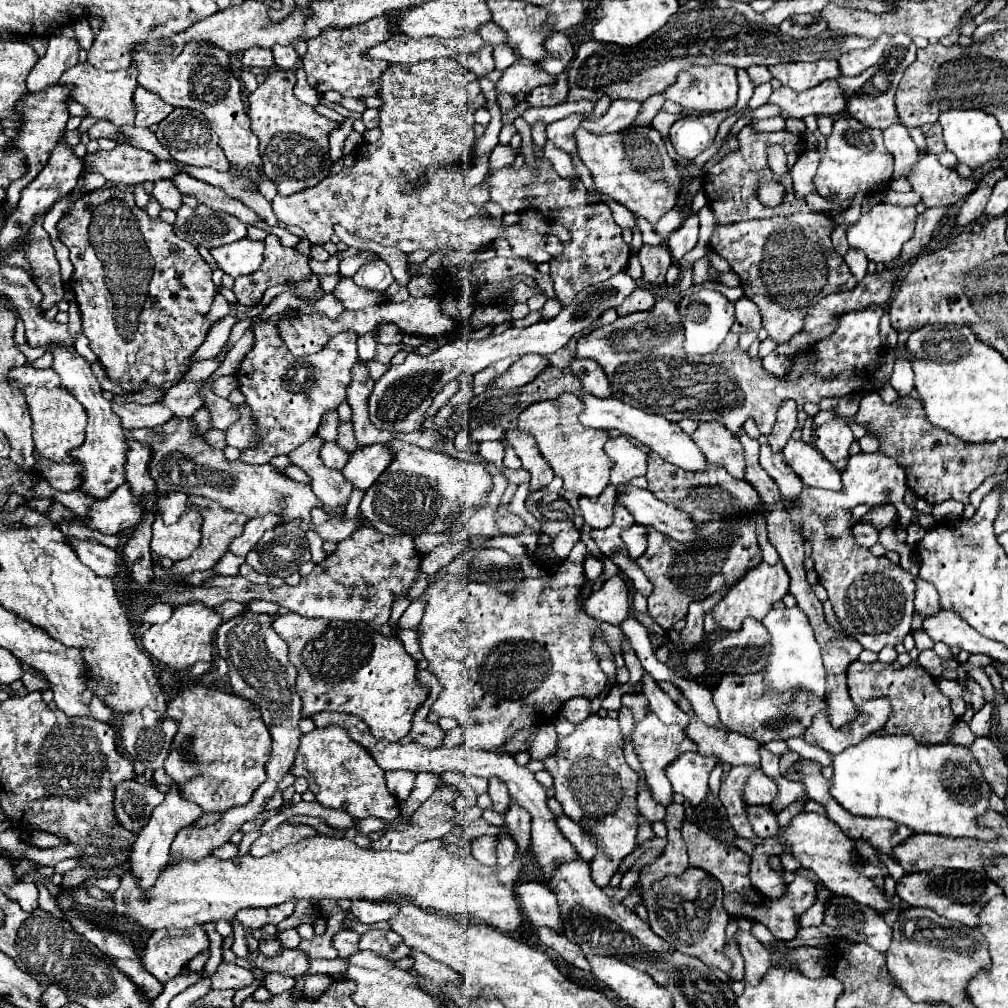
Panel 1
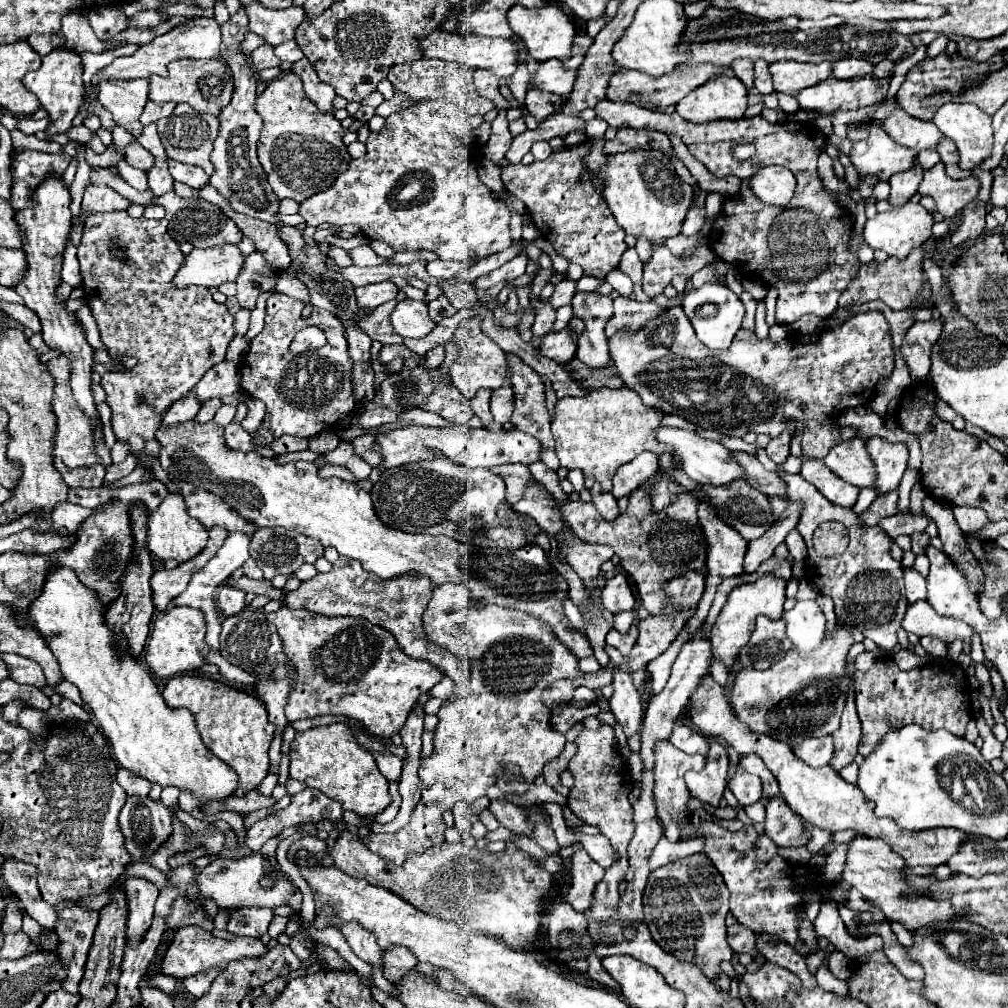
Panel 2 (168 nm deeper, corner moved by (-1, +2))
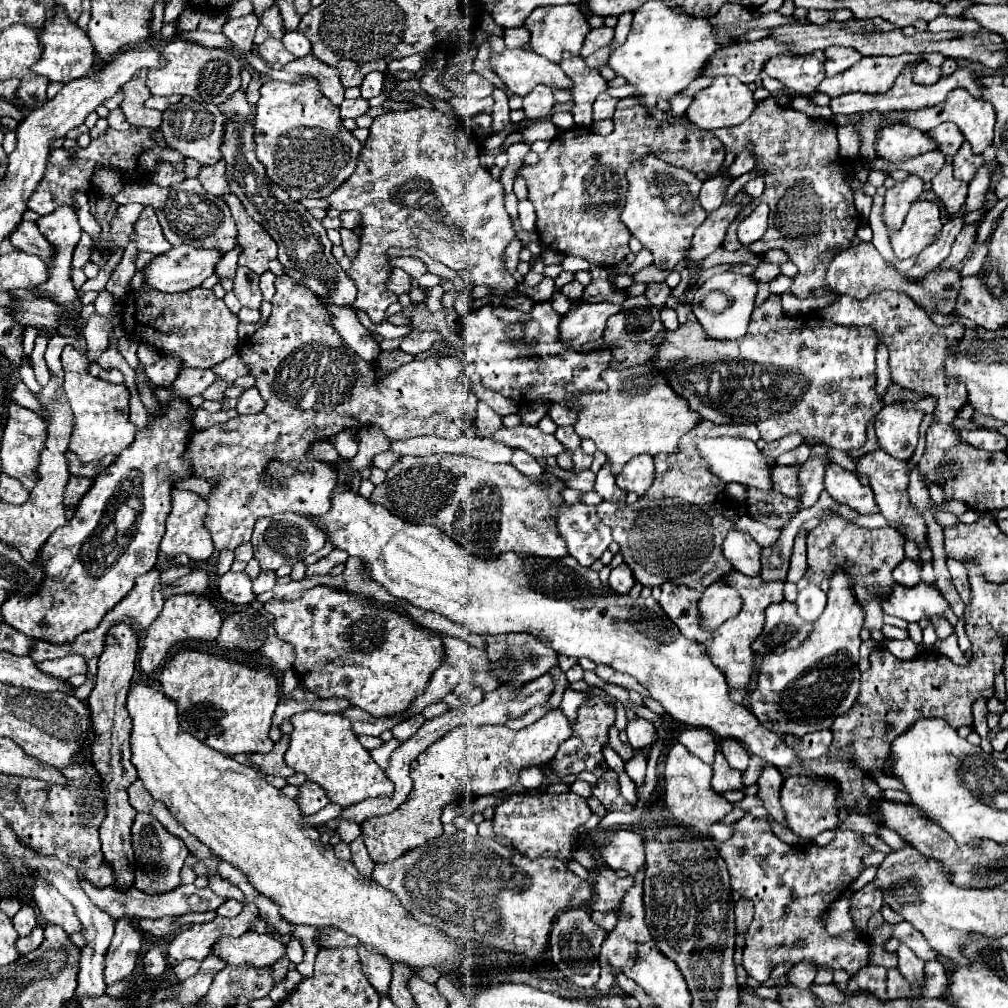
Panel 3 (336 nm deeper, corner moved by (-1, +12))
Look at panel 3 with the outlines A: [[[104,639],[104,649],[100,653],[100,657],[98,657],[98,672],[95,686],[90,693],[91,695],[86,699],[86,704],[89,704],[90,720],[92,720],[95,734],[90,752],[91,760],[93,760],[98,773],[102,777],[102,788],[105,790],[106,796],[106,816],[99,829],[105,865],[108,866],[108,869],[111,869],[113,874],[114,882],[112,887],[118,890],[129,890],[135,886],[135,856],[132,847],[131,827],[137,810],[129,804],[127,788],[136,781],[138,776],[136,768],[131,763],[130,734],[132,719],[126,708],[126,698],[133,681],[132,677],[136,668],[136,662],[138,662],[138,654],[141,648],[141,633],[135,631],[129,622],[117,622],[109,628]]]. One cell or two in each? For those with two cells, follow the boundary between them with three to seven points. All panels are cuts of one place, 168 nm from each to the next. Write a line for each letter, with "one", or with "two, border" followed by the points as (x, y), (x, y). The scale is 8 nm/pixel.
A: one

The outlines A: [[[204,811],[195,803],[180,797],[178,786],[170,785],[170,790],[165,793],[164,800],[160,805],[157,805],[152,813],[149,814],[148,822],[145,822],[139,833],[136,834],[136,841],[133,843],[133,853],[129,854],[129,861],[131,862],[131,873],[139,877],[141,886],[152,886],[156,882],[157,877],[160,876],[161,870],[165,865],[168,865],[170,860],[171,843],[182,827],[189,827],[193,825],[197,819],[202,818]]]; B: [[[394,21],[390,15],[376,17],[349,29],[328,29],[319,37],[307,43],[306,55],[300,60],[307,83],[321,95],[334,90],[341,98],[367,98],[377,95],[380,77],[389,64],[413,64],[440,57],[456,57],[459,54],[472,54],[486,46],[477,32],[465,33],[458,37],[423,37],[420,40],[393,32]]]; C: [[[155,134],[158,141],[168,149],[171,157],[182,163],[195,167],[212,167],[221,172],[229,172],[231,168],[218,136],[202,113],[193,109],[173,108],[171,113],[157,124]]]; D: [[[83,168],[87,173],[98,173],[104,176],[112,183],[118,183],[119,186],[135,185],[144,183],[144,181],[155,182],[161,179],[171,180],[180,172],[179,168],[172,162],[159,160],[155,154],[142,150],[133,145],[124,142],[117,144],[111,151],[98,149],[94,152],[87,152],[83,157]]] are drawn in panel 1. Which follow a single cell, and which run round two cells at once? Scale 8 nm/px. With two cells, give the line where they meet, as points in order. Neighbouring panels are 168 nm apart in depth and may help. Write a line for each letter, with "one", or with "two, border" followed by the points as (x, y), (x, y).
A: one
B: two, border (393, 32), (388, 38), (370, 46), (364, 52), (371, 59), (382, 59), (389, 63)
C: one
D: one

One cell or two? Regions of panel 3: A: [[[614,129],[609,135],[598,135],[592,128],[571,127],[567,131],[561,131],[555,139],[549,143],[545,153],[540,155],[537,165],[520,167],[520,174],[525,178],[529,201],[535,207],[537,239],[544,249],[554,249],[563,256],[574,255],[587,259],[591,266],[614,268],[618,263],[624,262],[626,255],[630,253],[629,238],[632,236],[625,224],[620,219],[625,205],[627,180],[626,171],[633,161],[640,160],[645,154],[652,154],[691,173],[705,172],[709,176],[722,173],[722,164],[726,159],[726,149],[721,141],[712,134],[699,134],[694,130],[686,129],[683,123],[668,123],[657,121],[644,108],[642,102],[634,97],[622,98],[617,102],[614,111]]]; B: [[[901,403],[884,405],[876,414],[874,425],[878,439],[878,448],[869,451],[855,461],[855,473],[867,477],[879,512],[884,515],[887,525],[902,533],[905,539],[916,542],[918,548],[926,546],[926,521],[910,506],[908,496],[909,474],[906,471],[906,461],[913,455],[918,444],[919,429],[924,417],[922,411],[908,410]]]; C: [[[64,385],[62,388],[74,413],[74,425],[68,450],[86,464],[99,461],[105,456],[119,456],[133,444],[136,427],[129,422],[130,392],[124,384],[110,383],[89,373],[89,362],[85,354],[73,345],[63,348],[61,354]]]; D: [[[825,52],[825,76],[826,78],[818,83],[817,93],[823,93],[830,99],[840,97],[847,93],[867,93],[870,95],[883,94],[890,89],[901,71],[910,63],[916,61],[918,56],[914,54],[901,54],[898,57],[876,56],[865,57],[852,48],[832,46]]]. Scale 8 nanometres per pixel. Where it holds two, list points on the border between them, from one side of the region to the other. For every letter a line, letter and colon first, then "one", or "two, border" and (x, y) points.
A: one
B: two, border (878, 448), (881, 448), (897, 460), (905, 461)
C: one
D: two, border (862, 56), (855, 64), (850, 65), (842, 72), (826, 77)

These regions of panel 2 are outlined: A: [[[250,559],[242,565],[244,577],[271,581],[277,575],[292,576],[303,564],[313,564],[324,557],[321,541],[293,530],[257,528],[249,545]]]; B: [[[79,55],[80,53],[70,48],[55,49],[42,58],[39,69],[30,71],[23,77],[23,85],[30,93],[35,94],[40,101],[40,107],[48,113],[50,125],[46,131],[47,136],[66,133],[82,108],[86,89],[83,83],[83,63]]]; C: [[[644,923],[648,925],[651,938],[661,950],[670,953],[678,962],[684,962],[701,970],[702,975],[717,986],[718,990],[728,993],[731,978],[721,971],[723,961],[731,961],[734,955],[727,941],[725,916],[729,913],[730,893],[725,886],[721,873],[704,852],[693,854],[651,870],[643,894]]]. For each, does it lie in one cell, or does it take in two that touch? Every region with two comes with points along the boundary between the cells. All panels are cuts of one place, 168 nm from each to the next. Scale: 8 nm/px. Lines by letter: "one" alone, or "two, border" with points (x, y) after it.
A: two, border (250, 558), (254, 560), (264, 579)
B: one
C: one

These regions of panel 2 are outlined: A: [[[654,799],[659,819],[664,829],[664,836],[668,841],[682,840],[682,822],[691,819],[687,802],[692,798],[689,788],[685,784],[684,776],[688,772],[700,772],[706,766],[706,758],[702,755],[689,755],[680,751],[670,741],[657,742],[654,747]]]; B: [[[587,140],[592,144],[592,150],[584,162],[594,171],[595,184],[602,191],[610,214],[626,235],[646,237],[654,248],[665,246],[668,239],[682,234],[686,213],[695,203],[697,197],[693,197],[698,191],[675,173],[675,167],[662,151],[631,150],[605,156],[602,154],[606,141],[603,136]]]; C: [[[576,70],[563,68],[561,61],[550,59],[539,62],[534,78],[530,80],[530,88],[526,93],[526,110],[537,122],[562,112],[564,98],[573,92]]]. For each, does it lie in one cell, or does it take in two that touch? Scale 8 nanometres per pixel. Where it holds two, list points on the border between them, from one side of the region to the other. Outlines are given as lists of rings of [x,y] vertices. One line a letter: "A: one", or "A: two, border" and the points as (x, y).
A: one
B: one
C: two, border (530, 88), (537, 87), (558, 94), (563, 98)

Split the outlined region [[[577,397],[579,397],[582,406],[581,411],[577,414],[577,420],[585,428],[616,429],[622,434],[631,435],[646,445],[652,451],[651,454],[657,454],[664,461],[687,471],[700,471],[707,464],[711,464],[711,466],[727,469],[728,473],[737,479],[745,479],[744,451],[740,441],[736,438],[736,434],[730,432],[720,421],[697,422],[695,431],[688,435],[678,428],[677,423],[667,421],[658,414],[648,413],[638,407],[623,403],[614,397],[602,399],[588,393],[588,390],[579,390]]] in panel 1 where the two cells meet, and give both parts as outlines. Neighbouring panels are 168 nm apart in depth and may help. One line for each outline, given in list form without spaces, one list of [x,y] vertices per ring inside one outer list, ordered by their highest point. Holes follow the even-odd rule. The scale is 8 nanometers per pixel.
[[[579,390],[577,397],[579,397],[582,406],[581,411],[577,414],[577,420],[583,427],[604,430],[616,429],[622,434],[631,435],[631,437],[646,445],[652,451],[651,454],[657,454],[664,461],[687,471],[700,471],[707,466],[703,453],[692,441],[691,435],[683,433],[678,428],[677,423],[667,421],[658,414],[648,413],[611,396],[606,399],[595,397],[592,393],[588,393],[588,390]]]
[[[720,421],[697,422],[691,439],[703,453],[707,464],[727,469],[737,479],[745,479],[744,451],[736,434],[729,431]]]

